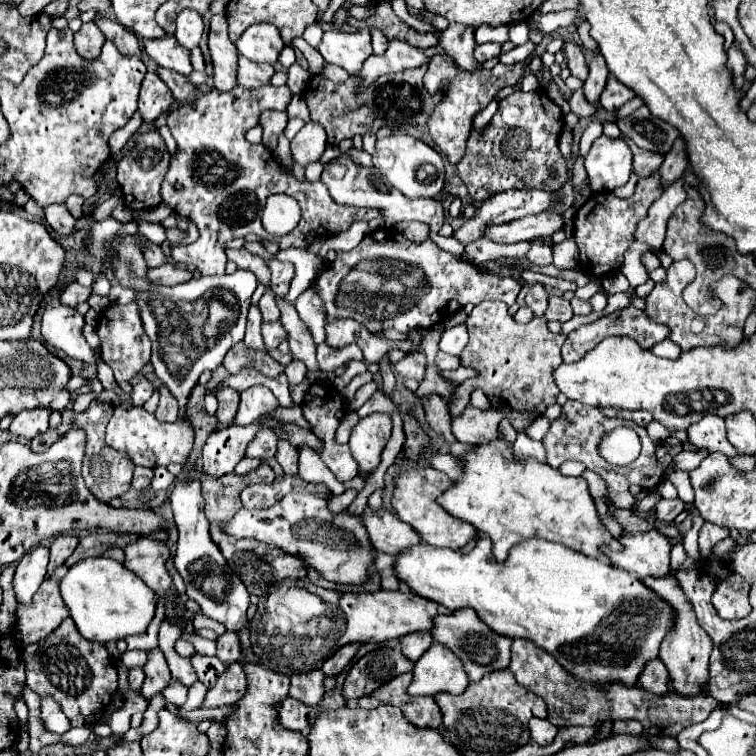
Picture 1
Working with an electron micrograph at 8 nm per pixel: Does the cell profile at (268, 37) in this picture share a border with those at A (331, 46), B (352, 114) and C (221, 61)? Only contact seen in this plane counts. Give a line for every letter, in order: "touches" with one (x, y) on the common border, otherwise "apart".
A: apart
B: apart
C: touches (237, 48)

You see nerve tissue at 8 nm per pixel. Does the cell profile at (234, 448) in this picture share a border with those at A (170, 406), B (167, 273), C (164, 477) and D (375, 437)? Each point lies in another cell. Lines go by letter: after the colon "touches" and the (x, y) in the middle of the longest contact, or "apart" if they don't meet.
A: apart
B: apart
C: apart
D: apart

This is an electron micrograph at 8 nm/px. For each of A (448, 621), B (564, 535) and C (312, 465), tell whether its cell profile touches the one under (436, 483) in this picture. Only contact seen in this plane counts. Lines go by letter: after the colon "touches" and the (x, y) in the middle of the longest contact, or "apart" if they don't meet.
A: apart
B: touches (453, 515)
C: apart

